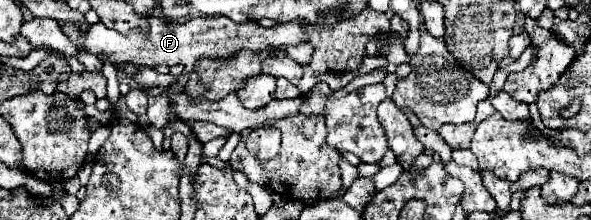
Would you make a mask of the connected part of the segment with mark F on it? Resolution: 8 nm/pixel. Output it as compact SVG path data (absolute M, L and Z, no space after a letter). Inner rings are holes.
M151 16L147 20L145 30L131 28L125 36L117 30L107 28L103 22L89 24L87 28L83 28L77 22L57 20L57 24L77 50L85 50L85 52L105 58L103 74L107 76L107 100L113 106L119 100L119 82L117 82L115 64L121 64L121 62L135 62L135 64L145 64L145 66L183 64L188 77L199 58L227 58L229 54L235 54L237 50L243 50L243 48L249 48L253 52L263 52L267 46L283 46L283 44L291 46L291 44L299 44L305 40L305 32L299 28L301 22L297 20L287 22L287 24L277 24L273 28L261 28L255 22L235 24L227 16L197 16L197 18L189 18L187 22L169 22L165 18Z

